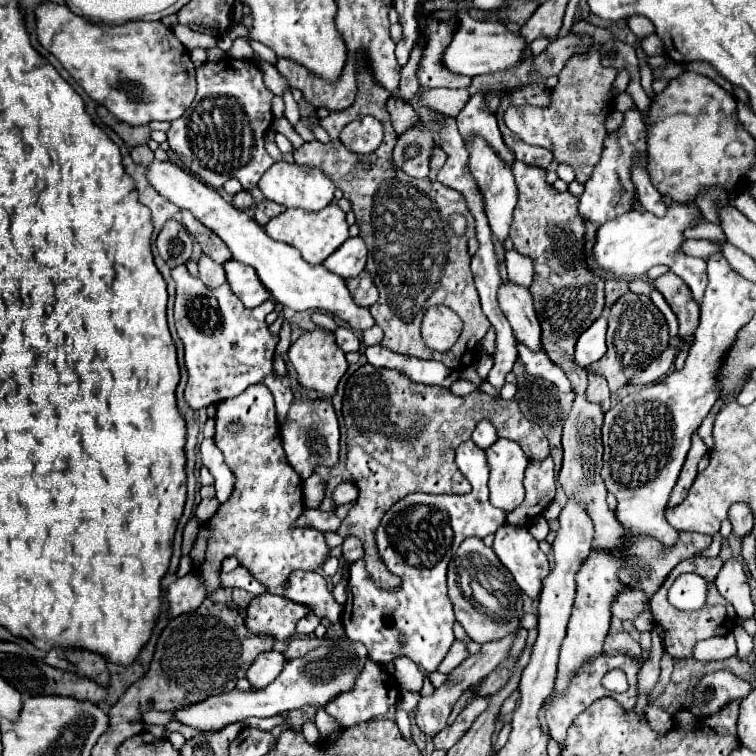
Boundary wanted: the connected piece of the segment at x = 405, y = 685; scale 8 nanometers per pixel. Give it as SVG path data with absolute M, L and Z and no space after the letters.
M397 656L393 664L395 664L395 678L399 680L403 690L421 690L425 676L417 668L417 664L413 664L413 660L407 660L405 656Z

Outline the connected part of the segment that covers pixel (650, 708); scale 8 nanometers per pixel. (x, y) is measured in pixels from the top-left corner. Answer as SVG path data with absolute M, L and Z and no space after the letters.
M655 704L645 706L645 718L647 718L647 724L651 726L651 730L659 736L667 734L673 728L673 716L669 716L665 710L661 710Z

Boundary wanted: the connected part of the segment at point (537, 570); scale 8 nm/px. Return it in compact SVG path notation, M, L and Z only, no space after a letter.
M501 524L495 532L493 550L513 574L517 586L529 598L537 598L541 592L541 582L549 574L549 562L527 528Z

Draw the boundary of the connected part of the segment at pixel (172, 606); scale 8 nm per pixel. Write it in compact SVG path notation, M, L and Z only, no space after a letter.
M191 572L183 578L177 578L167 588L167 602L169 602L169 618L175 618L185 612L193 612L205 598L205 586L197 574Z

